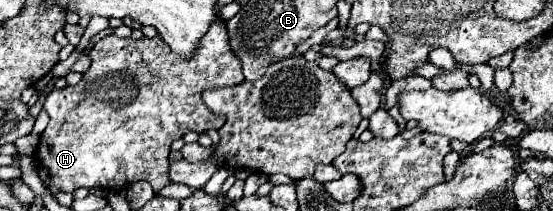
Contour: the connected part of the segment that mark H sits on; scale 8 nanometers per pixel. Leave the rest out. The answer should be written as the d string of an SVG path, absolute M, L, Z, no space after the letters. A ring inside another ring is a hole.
M215 19L215 23L209 27L207 35L205 35L205 41L199 43L199 47L195 49L195 53L185 59L181 55L175 55L161 39L119 39L115 35L109 35L109 37L103 37L101 41L95 43L95 47L91 49L91 55L93 55L93 63L91 67L83 73L83 79L77 83L77 85L67 85L63 89L51 89L43 101L43 109L47 111L49 115L49 125L47 129L41 133L41 143L39 143L39 149L37 149L37 159L39 159L39 165L49 173L47 177L47 185L51 189L51 193L73 193L75 189L79 187L87 187L87 189L121 189L121 187L129 187L127 183L137 183L137 181L147 181L151 183L153 191L159 193L165 185L171 183L171 179L167 179L167 167L169 167L169 147L175 139L181 139L187 131L207 131L207 129L221 129L223 127L223 117L219 119L219 115L213 115L203 99L201 99L201 91L205 89L211 89L211 87L223 87L223 85L237 85L243 81L243 73L241 73L241 63L239 59L231 53L231 47L229 47L229 41L227 41L227 31L225 31L225 25Z

